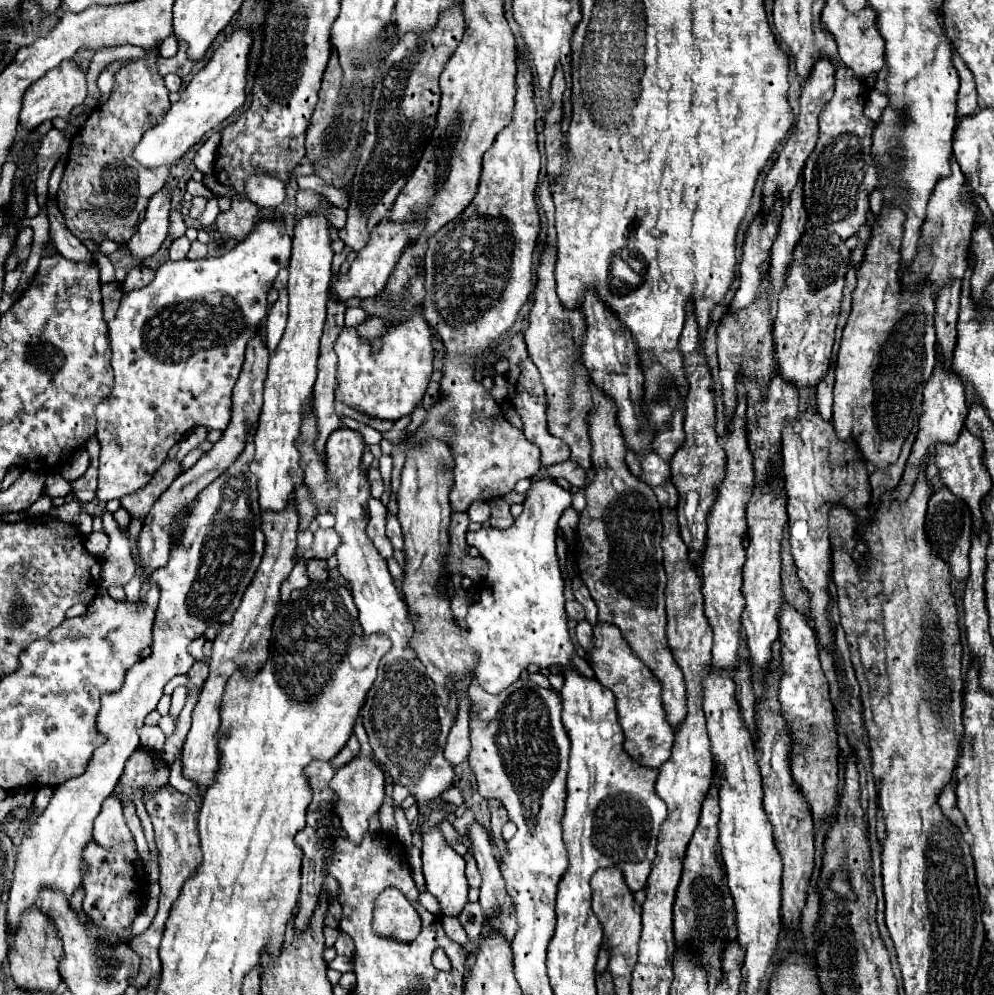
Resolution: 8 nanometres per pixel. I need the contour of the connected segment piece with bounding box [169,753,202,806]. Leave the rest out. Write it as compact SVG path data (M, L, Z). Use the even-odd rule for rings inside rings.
M182 754L176 757L171 766L171 772L169 777L169 784L181 793L187 794L192 800L196 802L198 806L202 803L202 797L199 795L196 785L192 785L190 781L186 780L182 776Z

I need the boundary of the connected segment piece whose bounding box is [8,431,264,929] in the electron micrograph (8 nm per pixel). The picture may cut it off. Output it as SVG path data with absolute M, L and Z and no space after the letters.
M248 431L246 447L240 457L192 503L182 523L180 539L172 545L168 565L156 569L142 583L142 597L146 585L156 585L160 589L152 627L152 653L126 671L126 681L120 691L100 695L102 707L96 731L100 729L106 737L104 745L94 751L84 775L72 777L54 789L46 809L32 819L32 827L24 833L8 899L10 929L16 927L26 909L36 905L42 887L48 885L64 891L66 897L72 897L82 883L82 849L92 839L92 825L100 813L102 801L114 791L128 757L138 749L138 729L144 725L144 717L156 709L162 697L162 687L174 675L188 673L194 665L194 659L186 651L188 643L204 635L208 625L212 627L216 623L232 621L232 615L260 565L264 533L260 529L256 477L250 473L254 455L252 435L254 433Z

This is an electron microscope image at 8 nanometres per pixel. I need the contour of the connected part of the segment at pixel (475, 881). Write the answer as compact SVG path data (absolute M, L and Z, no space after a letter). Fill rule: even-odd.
M466 853L464 859L466 859L466 877L468 877L470 887L480 887L482 879L480 879L480 871L476 867L476 859L472 857L472 853Z

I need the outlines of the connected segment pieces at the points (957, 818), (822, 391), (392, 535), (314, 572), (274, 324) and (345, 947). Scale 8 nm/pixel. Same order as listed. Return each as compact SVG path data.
M954 785L944 787L944 791L942 791L940 797L938 797L938 803L940 803L944 815L946 815L954 825L958 825L962 831L968 831L968 827L966 827L966 823L964 823L964 815L960 815L960 809L956 807L956 793L954 793Z
M830 359L828 375L816 385L816 401L818 401L818 413L824 421L832 419L832 383L834 383L834 359Z
M388 511L386 521L386 535L388 539L392 541L392 547L394 549L404 549L404 539L402 539L402 529L400 529L400 523L395 515Z
M314 559L314 561L310 561L310 563L308 563L306 571L308 571L308 575L310 575L310 579L312 579L312 581L324 581L324 579L328 579L326 561L318 561L318 559Z
M286 289L280 291L278 301L272 305L266 317L266 347L272 353L284 333L288 319L288 294Z
M340 933L334 947L336 947L336 953L344 955L344 957L352 957L352 953L354 953L354 941L346 933Z

